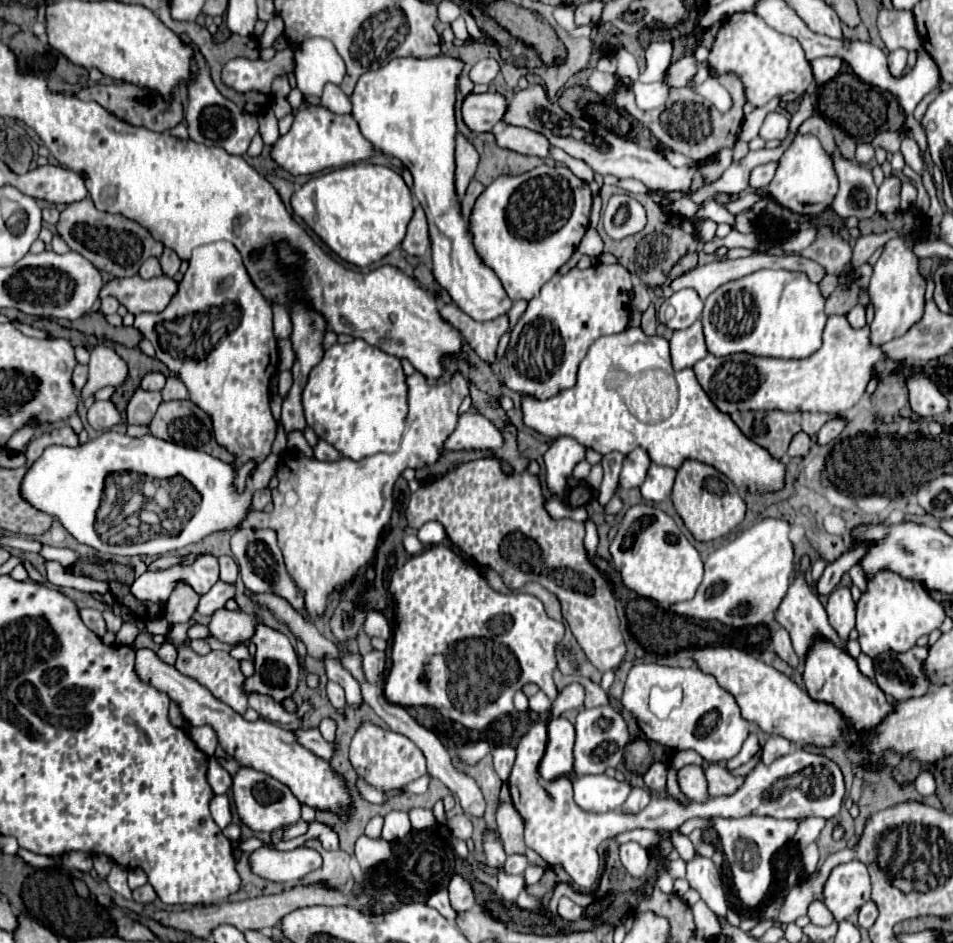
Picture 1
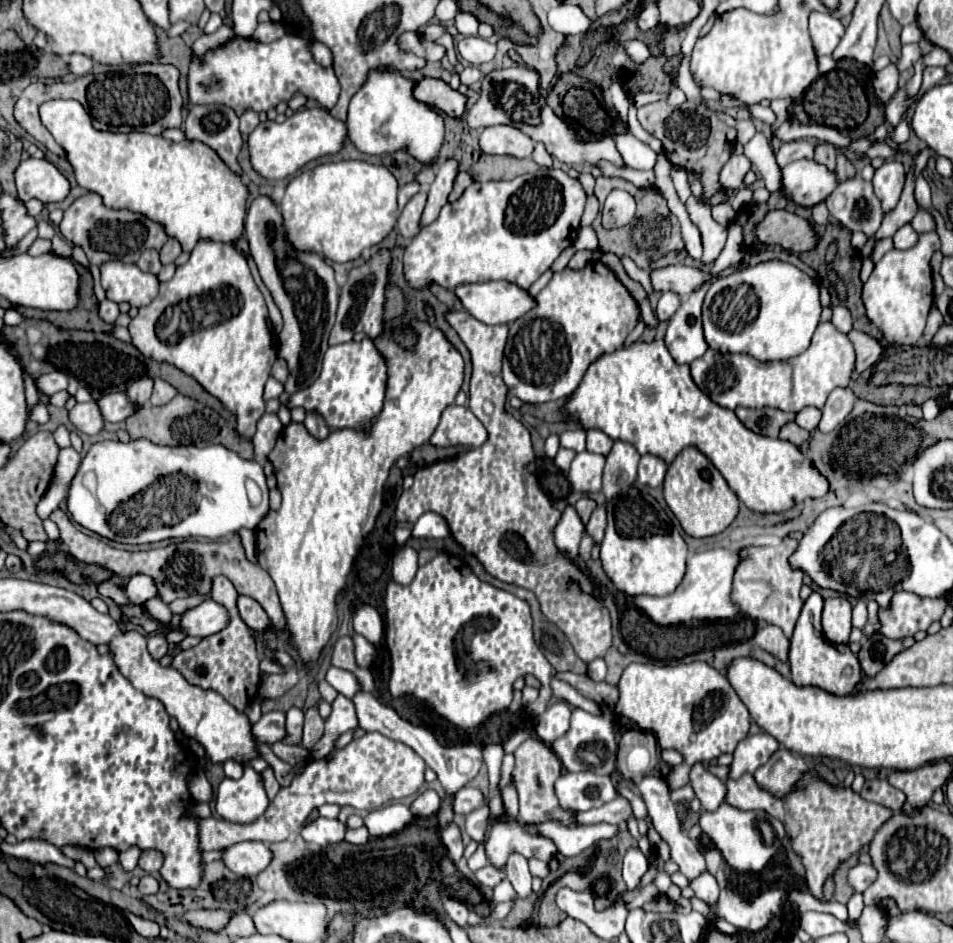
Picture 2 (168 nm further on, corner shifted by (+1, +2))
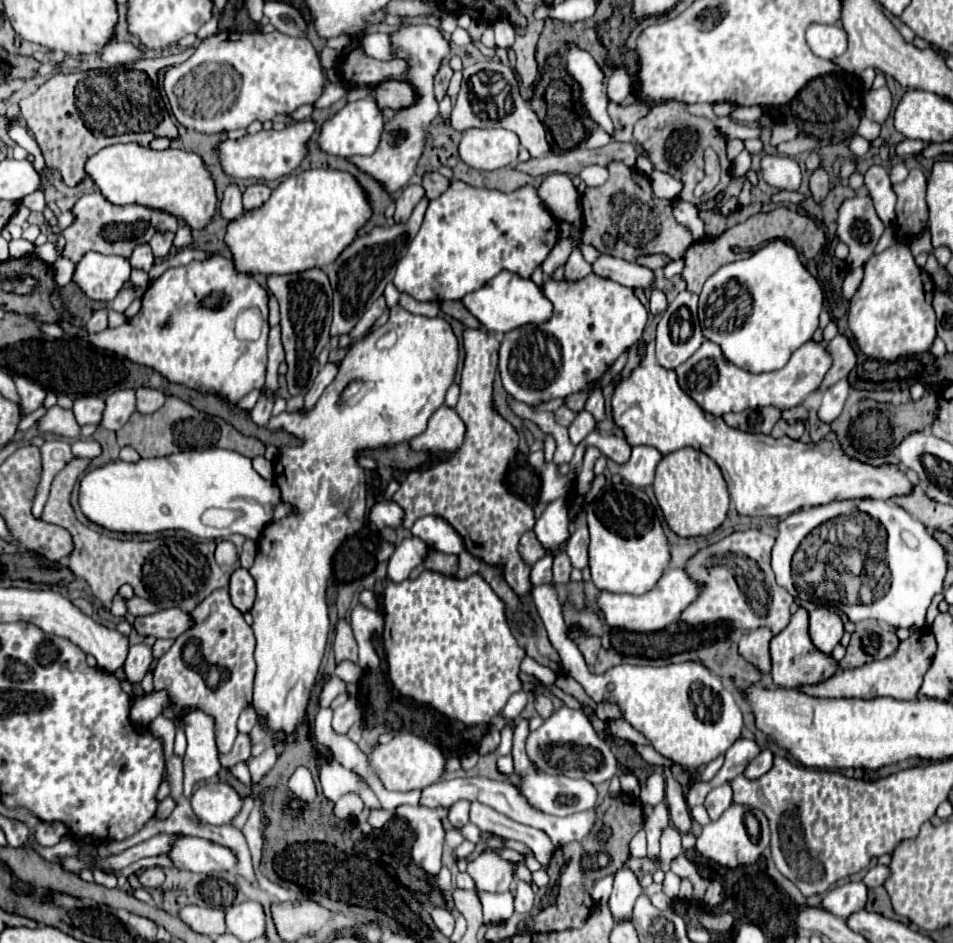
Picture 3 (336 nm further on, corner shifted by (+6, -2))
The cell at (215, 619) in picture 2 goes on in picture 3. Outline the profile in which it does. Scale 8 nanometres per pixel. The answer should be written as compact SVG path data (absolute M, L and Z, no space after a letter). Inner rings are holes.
M165 608L147 616L137 616L133 622L133 628L141 636L155 638L177 638L189 626L193 626L191 616L187 612L181 612L179 608Z

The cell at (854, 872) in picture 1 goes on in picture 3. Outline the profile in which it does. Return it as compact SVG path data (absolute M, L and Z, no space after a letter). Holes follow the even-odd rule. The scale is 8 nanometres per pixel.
M875 866L867 872L867 876L863 878L863 882L867 884L867 888L877 888L877 886L883 886L887 876L891 876L891 870L889 866Z

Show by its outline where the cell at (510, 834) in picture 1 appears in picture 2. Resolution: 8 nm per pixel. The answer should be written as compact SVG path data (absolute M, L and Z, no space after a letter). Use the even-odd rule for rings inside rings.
M512 852L512 856L508 856L506 878L512 882L512 886L520 898L526 898L528 894L532 894L532 888L530 888L532 874L528 872L528 860L524 856L520 856L518 852Z

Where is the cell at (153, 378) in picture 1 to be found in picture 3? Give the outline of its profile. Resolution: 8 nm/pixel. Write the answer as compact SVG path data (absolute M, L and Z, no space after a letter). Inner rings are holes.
M119 390L105 398L101 426L105 430L119 430L135 412L135 390Z

